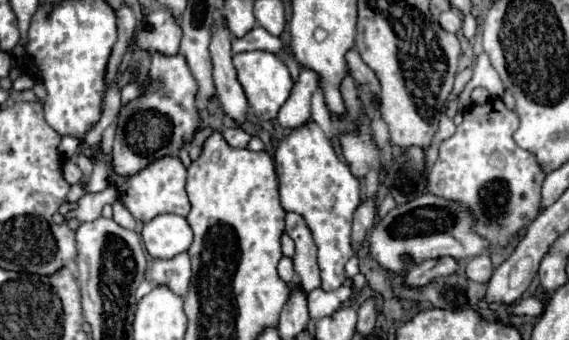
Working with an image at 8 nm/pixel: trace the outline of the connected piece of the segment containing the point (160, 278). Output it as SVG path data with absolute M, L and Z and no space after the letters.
M180 253L172 259L156 259L152 265L150 279L156 285L168 285L176 295L186 295L186 289L190 287L190 257L188 253Z

